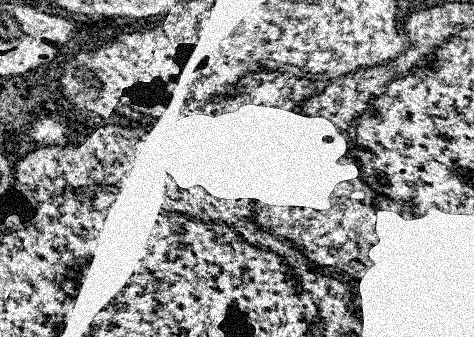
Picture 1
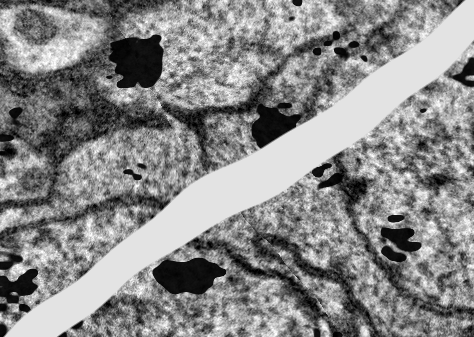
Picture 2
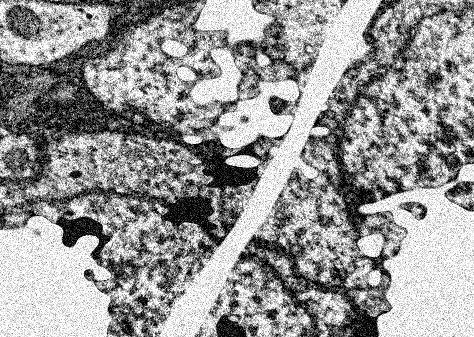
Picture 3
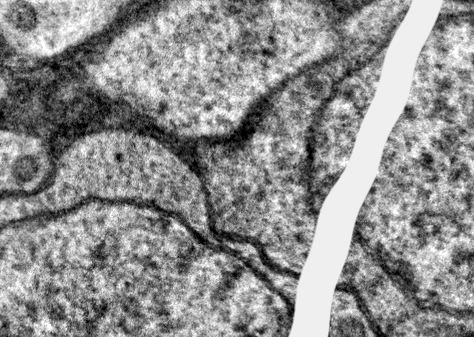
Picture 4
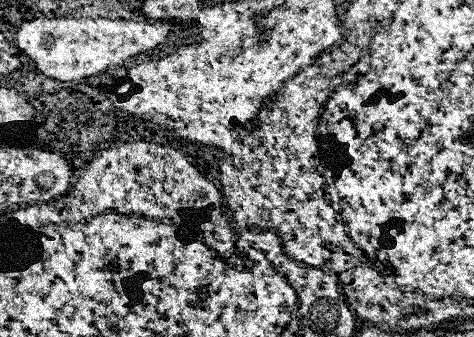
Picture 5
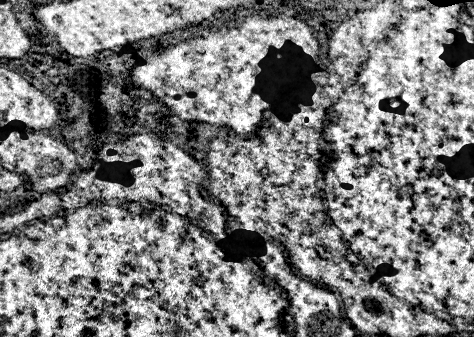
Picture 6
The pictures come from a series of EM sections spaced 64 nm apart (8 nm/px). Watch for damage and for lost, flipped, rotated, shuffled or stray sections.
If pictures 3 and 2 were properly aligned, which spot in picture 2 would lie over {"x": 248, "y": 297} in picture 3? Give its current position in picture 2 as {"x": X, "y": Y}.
{"x": 262, "y": 314}

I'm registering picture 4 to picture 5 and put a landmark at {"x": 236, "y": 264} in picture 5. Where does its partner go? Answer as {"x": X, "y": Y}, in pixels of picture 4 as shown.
{"x": 213, "y": 245}

